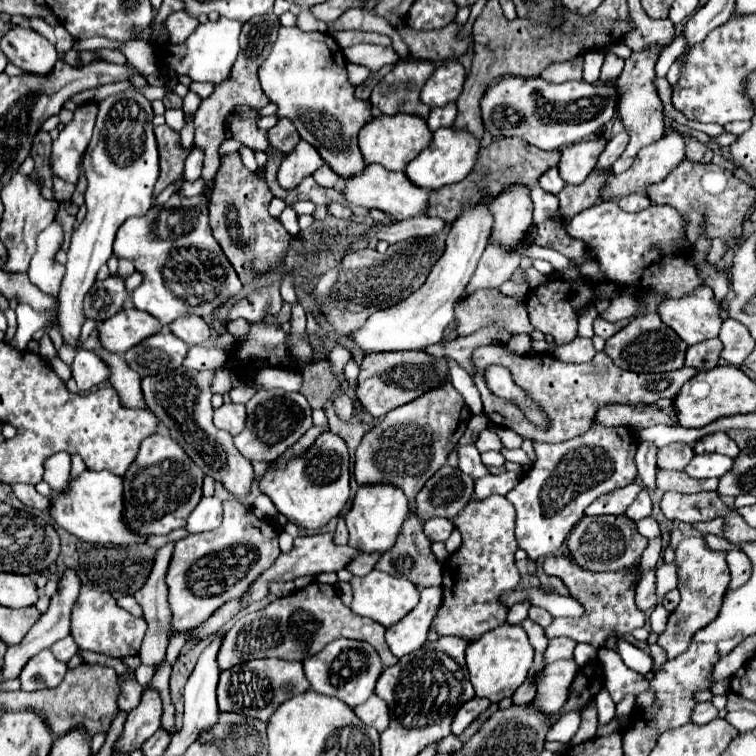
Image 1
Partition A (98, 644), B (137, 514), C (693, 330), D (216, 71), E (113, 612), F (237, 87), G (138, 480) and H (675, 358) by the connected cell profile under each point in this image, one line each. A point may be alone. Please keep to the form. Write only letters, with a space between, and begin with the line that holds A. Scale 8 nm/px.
A E
B G
C
D
F
H

